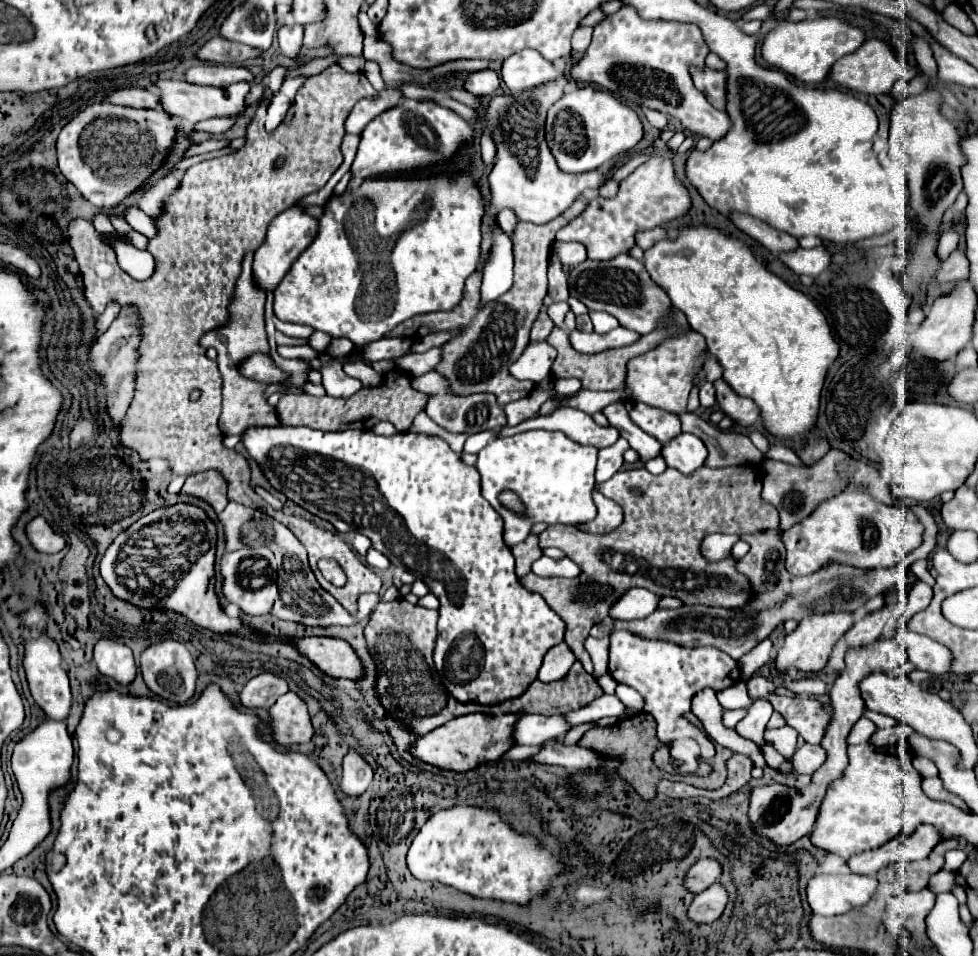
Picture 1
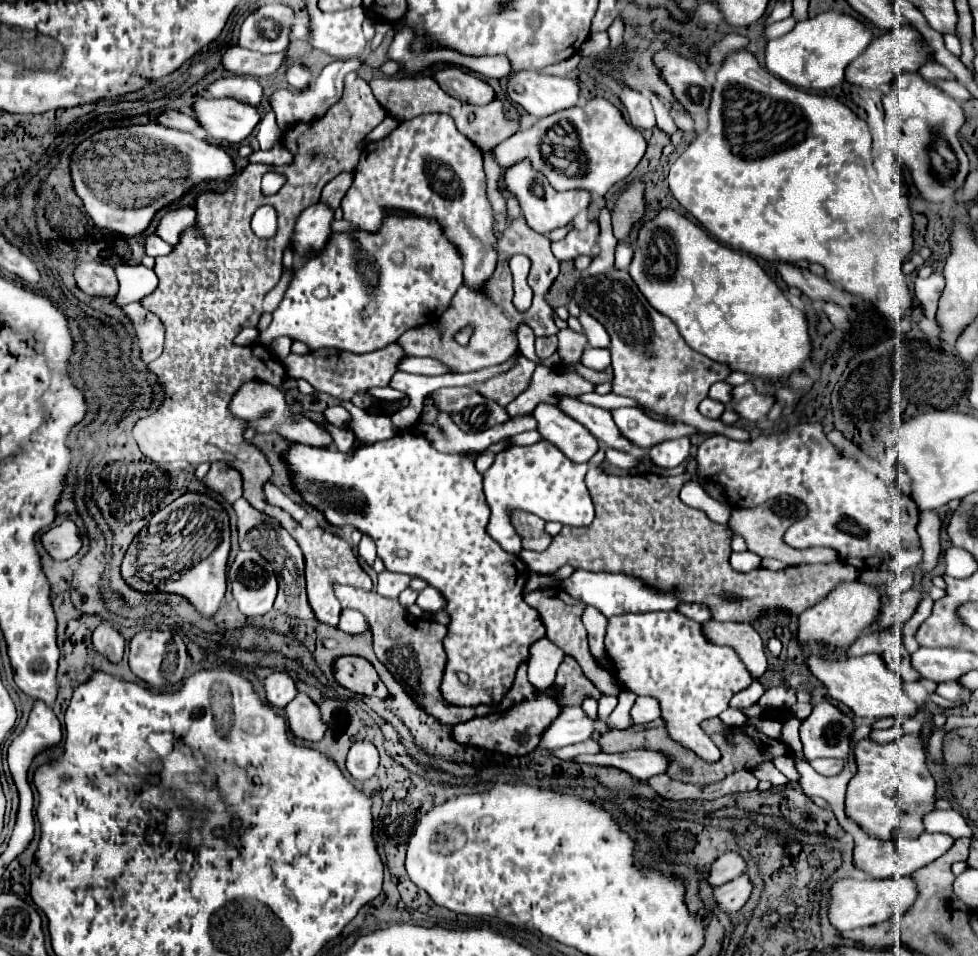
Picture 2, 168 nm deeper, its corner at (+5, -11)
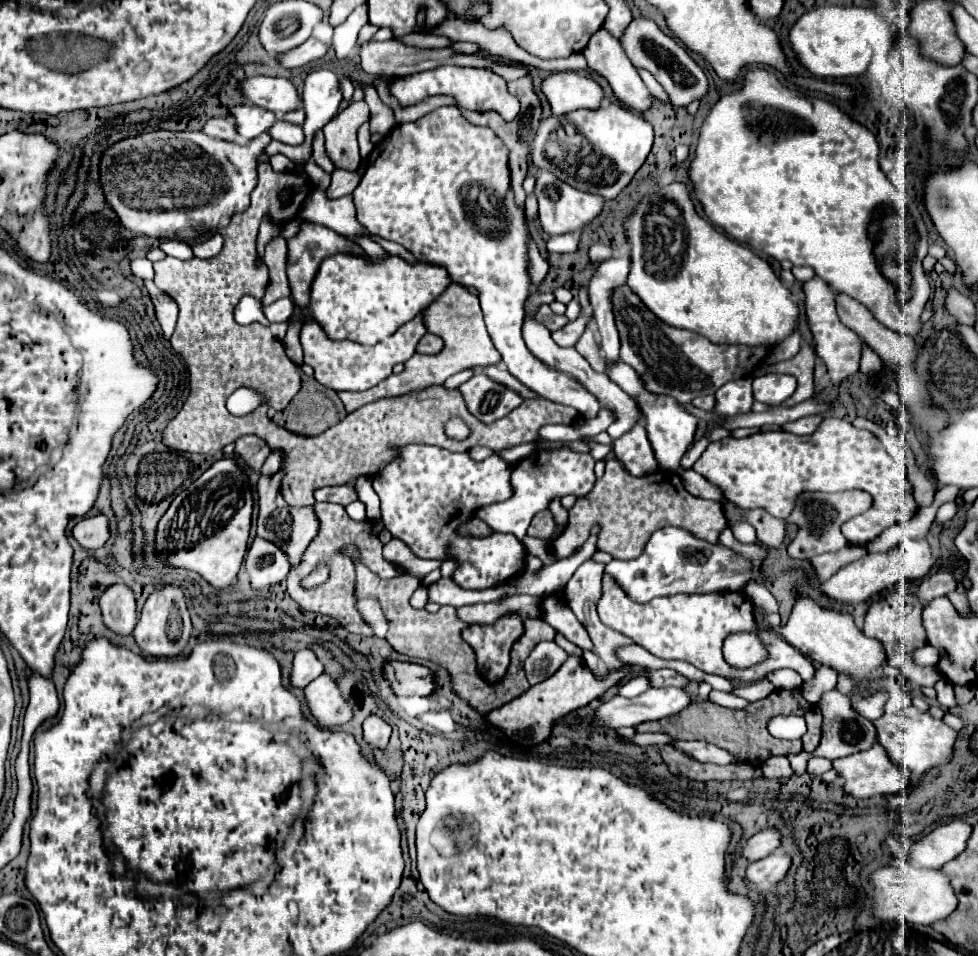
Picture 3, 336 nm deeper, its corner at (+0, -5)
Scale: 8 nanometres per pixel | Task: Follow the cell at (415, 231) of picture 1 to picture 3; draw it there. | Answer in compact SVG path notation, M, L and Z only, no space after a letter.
M336 254L324 260L316 274L316 280L312 284L310 310L304 312L296 308L294 314L300 322L308 320L308 316L316 318L316 322L320 322L322 328L328 332L328 336L334 340L354 340L360 344L376 344L382 338L396 332L402 324L412 320L418 312L426 310L432 304L432 300L436 300L436 296L440 296L440 292L444 292L444 288L448 286L450 286L450 276L448 272L444 272L444 268L428 266L422 262L416 266L410 266L398 256L390 256L386 260L362 260L348 254Z

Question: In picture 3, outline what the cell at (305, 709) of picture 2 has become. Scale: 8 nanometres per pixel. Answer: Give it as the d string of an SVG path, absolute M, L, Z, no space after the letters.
M328 674L318 676L304 688L308 706L324 728L340 726L352 720L352 704L342 696L336 680Z

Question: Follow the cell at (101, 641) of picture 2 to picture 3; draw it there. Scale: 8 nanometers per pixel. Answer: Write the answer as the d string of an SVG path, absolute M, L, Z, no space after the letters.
M114 584L110 586L102 598L100 608L104 616L104 624L118 632L118 634L130 634L136 626L136 598L130 586L126 584Z

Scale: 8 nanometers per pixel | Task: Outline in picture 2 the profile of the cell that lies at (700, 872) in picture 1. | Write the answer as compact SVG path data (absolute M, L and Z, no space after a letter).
M733 852L723 854L711 864L711 872L709 872L707 882L709 882L709 886L717 888L717 886L741 876L743 870L745 870L745 862L739 854L733 854Z

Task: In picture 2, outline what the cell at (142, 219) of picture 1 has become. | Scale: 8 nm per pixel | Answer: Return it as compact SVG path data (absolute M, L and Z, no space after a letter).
M147 234L147 236L145 236L145 254L147 254L147 256L157 258L157 256L165 256L165 254L169 254L171 250L173 250L171 244L163 242L157 234Z

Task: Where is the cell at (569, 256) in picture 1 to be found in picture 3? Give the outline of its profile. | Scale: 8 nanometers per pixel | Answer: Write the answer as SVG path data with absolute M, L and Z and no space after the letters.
M594 244L590 246L590 260L592 262L604 262L612 258L612 248L606 244Z

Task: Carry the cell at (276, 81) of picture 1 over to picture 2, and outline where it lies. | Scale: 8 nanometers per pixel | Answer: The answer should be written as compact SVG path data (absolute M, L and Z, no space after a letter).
M267 112L259 122L259 132L257 132L259 146L263 150L269 150L275 142L279 142L279 138L281 138L281 130L275 122L275 112Z

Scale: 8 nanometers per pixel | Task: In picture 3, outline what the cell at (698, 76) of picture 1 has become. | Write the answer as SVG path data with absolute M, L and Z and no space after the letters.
M636 16L628 28L622 32L620 44L624 48L624 52L628 54L630 62L636 68L644 68L648 70L664 88L664 92L668 94L670 102L676 106L688 106L692 100L702 98L708 92L708 78L702 72L702 68L688 56L688 52L676 44L674 38L666 36L656 24L654 20L648 20L644 16Z

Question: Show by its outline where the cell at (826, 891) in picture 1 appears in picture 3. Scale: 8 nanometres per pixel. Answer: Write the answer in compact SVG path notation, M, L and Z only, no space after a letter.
M902 862L902 866L886 866L876 870L872 874L872 884L878 888L874 914L882 920L900 920L899 922L930 926L934 922L946 920L958 908L958 898L954 894L950 878L940 870L918 868L910 862Z

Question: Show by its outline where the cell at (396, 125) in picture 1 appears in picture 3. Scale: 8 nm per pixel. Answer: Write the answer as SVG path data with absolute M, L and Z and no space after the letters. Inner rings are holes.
M442 106L416 122L396 126L378 146L380 156L364 170L364 176L354 190L354 206L358 222L380 238L402 244L420 262L446 268L448 276L458 284L468 284L480 290L480 306L484 312L484 322L492 344L502 356L508 372L520 380L526 388L538 396L576 408L584 418L596 416L600 402L592 396L580 382L572 376L546 366L542 360L532 356L522 340L522 316L524 300L530 294L530 274L528 274L528 240L530 230L526 224L524 208L516 206L514 192L510 188L510 168L508 168L508 148L490 130L470 124L456 106ZM474 220L486 220L486 232L480 232Z

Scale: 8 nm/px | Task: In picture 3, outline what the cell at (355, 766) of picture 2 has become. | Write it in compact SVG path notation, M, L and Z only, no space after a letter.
M372 714L364 720L364 740L368 744L378 744L378 748L386 748L392 734L392 726L384 722L380 716Z

